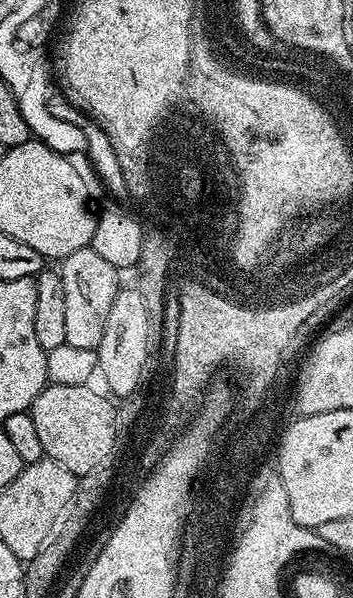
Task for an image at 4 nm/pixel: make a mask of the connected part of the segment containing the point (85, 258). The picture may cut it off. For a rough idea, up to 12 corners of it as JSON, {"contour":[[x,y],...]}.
{"contour":[[93,248],[62,258],[65,339],[98,350],[120,270]]}

